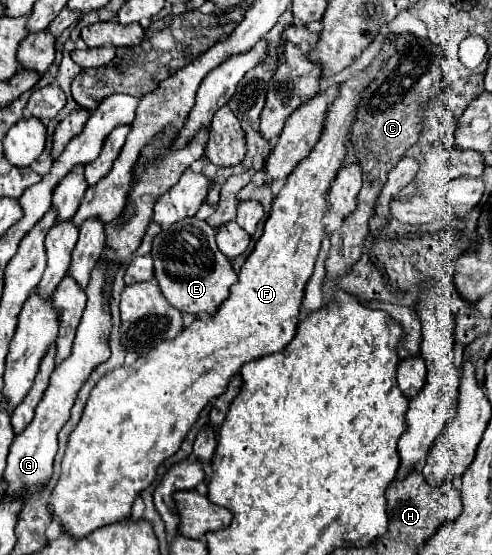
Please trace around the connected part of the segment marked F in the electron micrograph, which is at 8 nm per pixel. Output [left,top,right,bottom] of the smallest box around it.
[50,38,396,538]

